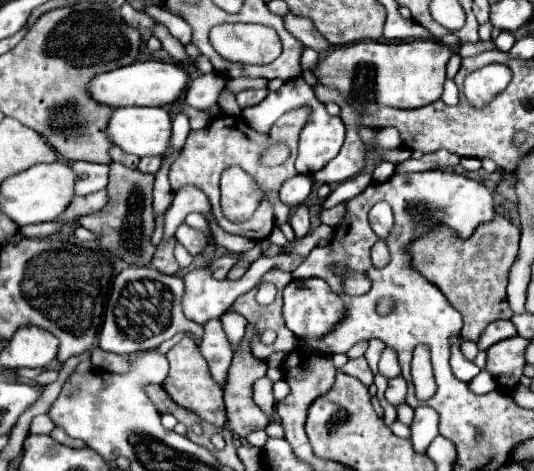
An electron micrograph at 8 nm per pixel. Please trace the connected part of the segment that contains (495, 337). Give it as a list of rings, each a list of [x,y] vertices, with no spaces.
[[[493,321],[493,323],[489,323],[489,325],[485,327],[485,331],[481,333],[481,337],[479,337],[479,341],[477,341],[477,347],[479,347],[479,351],[485,351],[485,349],[489,349],[493,343],[497,343],[497,341],[501,341],[501,339],[509,339],[509,337],[513,337],[513,335],[517,335],[517,331],[513,329],[513,323],[511,323],[511,321]]]

